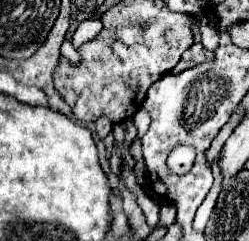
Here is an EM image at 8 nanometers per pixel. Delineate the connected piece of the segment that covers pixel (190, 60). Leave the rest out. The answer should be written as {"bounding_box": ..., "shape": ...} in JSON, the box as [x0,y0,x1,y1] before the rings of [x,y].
{"bounding_box":[170,43,214,75],"shape":[[[194,43],[194,45],[182,55],[180,63],[178,63],[170,73],[176,75],[176,73],[180,73],[180,71],[184,71],[184,69],[188,69],[188,67],[196,67],[196,65],[200,65],[200,63],[204,63],[204,61],[212,61],[212,59],[214,59],[214,53],[212,53],[212,51],[204,49],[202,43]]]}

